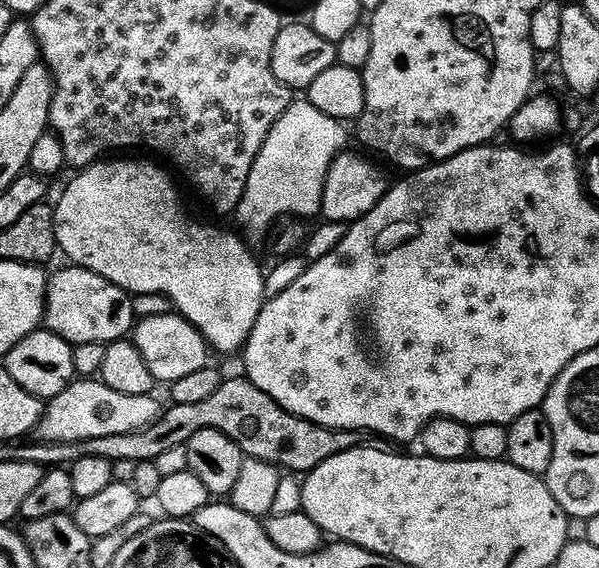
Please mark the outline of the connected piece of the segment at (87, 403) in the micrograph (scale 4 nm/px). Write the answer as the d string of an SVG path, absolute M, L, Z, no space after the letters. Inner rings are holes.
M78 377L60 393L45 400L38 419L36 435L43 443L71 443L88 437L108 437L112 433L128 433L158 418L160 406L153 394L125 395L108 389L97 377Z

